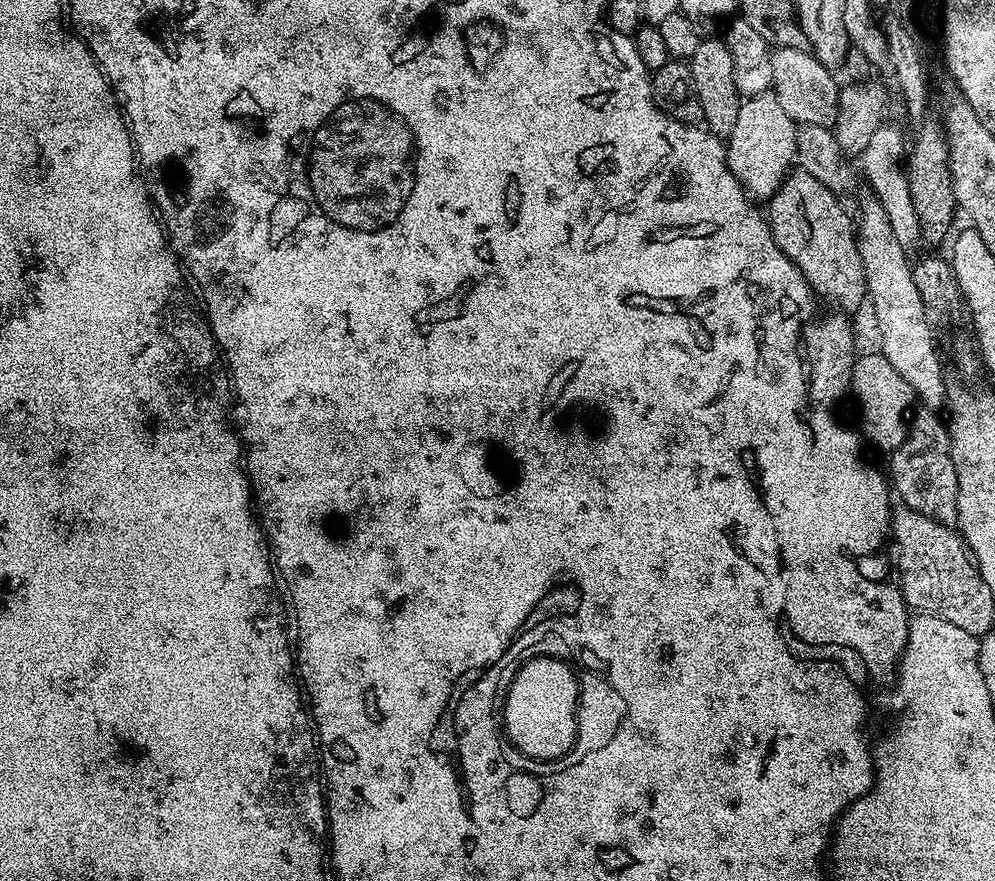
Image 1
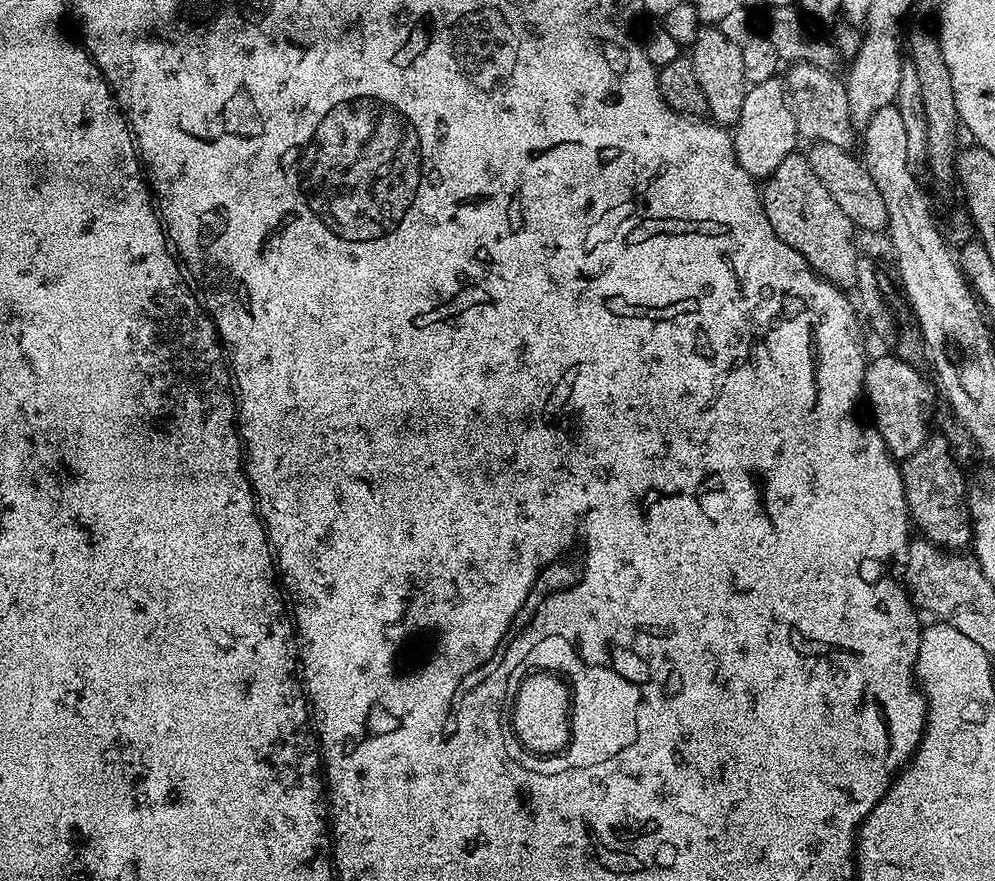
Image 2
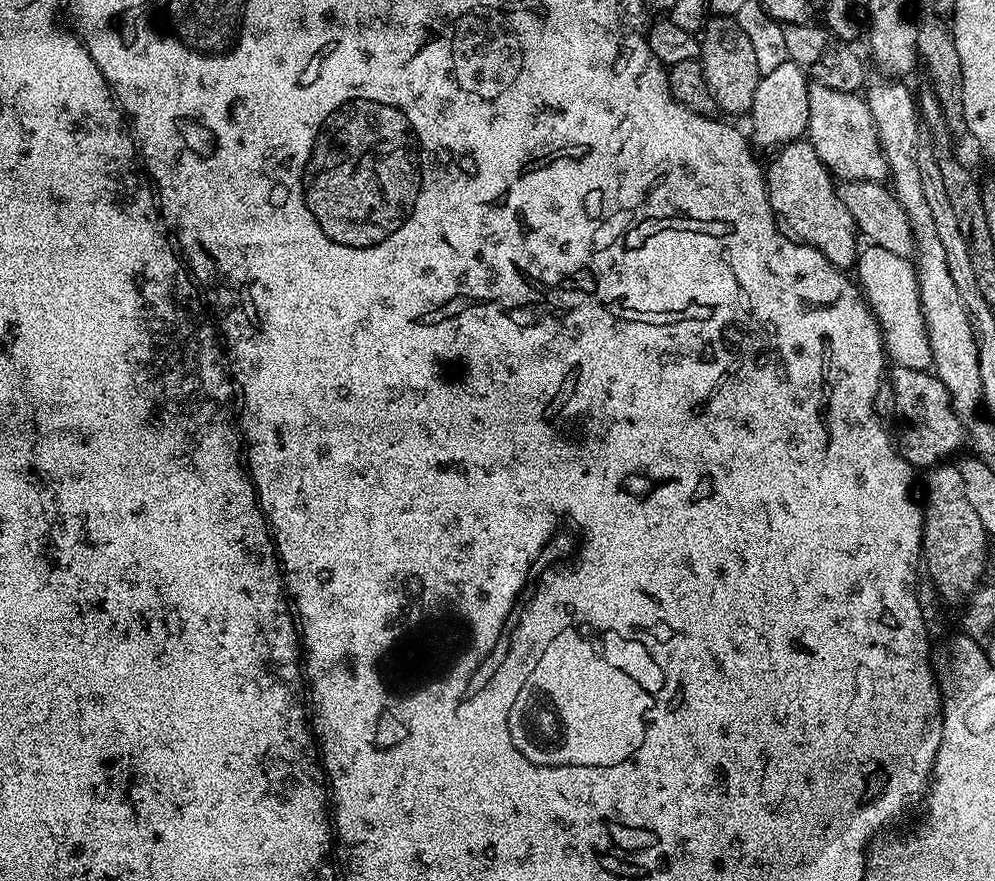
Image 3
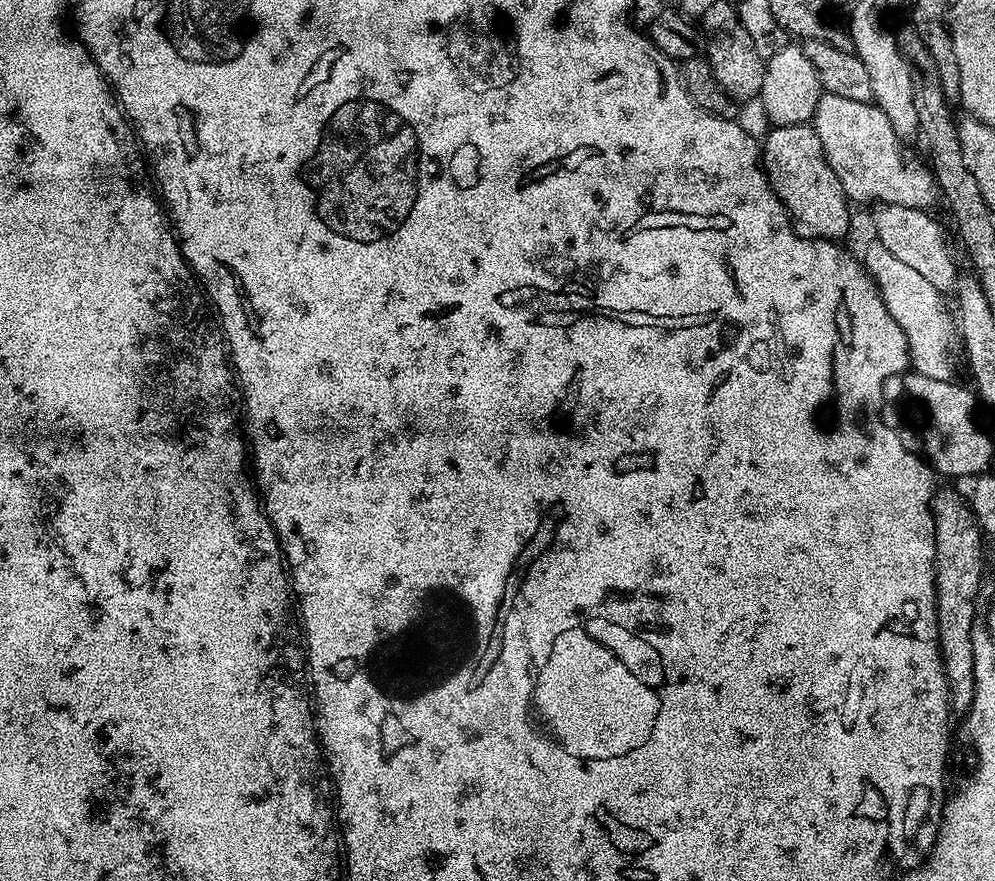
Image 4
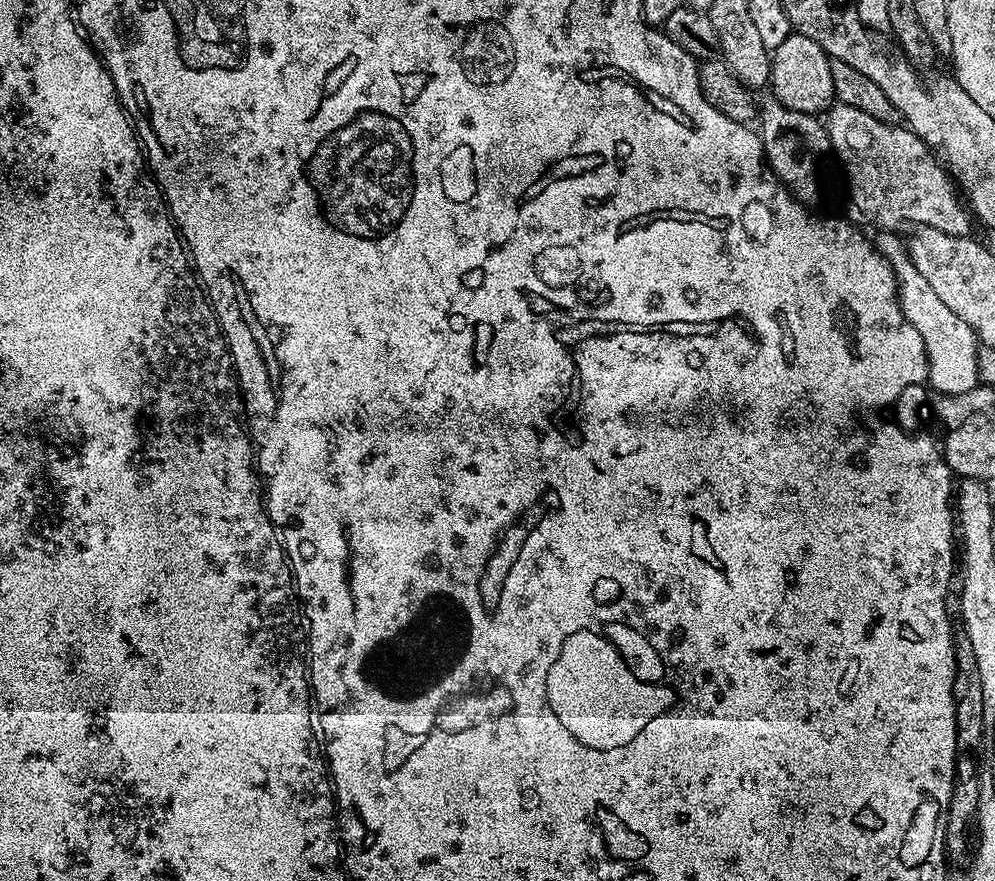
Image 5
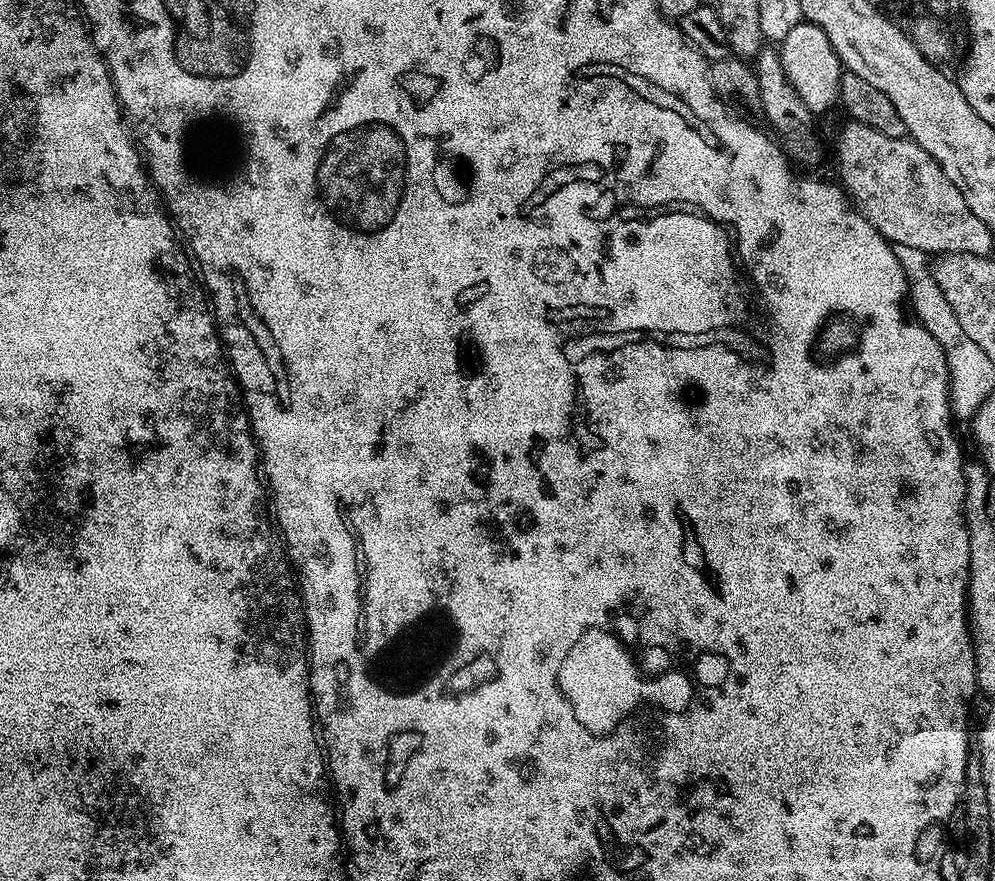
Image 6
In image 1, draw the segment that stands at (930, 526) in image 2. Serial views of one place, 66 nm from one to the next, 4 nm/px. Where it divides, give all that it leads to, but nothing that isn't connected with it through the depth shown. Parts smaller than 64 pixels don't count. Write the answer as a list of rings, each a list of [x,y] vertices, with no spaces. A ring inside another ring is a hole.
[[[922,406],[917,407],[915,412],[908,425],[908,437],[898,450],[887,457],[891,487],[895,495],[896,492],[900,495],[899,503],[903,507],[939,524],[955,525],[958,518],[958,474],[950,454],[948,425],[937,413]]]

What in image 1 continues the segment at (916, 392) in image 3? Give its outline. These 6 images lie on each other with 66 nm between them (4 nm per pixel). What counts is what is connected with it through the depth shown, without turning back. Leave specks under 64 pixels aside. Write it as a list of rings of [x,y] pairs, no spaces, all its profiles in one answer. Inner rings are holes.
[[[872,350],[865,356],[864,353],[857,355],[852,366],[850,392],[851,395],[856,395],[856,404],[860,407],[859,431],[863,439],[867,443],[869,440],[878,451],[884,452],[883,454],[891,454],[898,450],[898,446],[902,446],[902,442],[908,437],[909,421],[906,417],[914,404],[910,382],[906,382],[898,374],[898,370],[890,366],[890,362],[886,362],[886,358],[879,350]]]

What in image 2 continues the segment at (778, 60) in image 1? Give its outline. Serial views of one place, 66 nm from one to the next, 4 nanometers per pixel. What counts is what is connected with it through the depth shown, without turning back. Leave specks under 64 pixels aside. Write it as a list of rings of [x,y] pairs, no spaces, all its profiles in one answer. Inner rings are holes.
[[[794,64],[787,69],[786,95],[796,119],[796,131],[808,142],[829,144],[847,149],[852,140],[854,125],[850,118],[850,102],[846,98],[843,79],[835,80],[832,72],[809,64]]]

